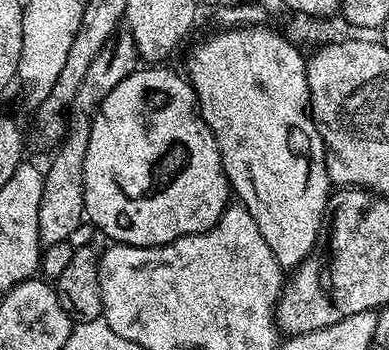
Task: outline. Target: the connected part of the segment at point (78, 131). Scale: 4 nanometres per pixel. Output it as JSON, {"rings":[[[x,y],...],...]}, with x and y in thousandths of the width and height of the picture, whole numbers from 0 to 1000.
{"rings":[[[308,83],[260,134],[260,151],[229,186],[208,254],[198,254],[198,277],[188,277],[172,323],[172,377],[157,406],[139,423],[141,446],[131,469],[111,489],[113,551],[105,554],[105,591],[98,606],[98,651],[103,691],[111,706],[175,691],[188,654],[219,631],[219,437],[229,437],[229,391],[239,369],[244,329],[254,303],[321,231],[321,220],[352,200],[360,177],[357,143],[342,117],[334,89]]]}

